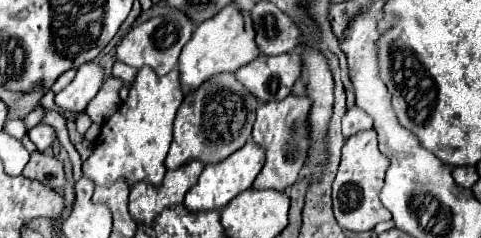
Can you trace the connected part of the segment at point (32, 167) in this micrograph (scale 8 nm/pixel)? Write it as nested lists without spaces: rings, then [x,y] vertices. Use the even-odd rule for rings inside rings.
[[[33,151],[29,163],[23,169],[23,175],[29,179],[39,179],[41,183],[57,189],[61,193],[61,187],[65,183],[63,165],[55,157],[47,157],[41,151]]]

